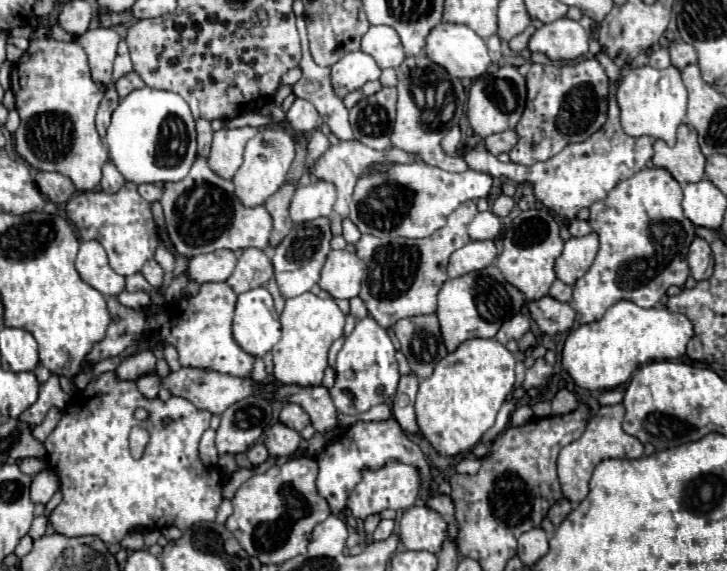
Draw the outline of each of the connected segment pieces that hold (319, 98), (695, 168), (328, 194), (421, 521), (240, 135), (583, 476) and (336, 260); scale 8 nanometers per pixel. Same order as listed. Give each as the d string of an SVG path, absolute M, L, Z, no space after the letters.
M298 18L298 32L300 32L302 49L302 60L300 60L302 78L294 84L294 94L304 100L308 98L316 106L322 122L332 130L332 134L338 140L354 140L348 122L348 110L330 86L330 68L318 66L310 56L304 18Z
M680 124L678 142L674 148L666 146L666 142L654 142L654 166L668 168L670 174L680 182L700 182L704 178L704 154L698 146L698 134L694 134L692 126Z
M310 182L308 186L298 186L290 202L290 218L294 224L302 224L320 216L330 216L334 206L336 190L328 182Z
M424 504L408 508L400 520L398 536L408 550L438 552L446 540L446 522L442 516Z
M222 128L214 132L212 150L208 156L208 166L226 180L232 180L236 170L242 164L242 154L246 142L256 134L256 128Z
M622 404L602 406L598 410L598 414L590 418L584 434L560 450L558 462L556 462L558 464L558 478L560 478L562 494L574 506L586 498L588 482L590 482L592 470L596 468L598 462L602 462L606 458L640 458L644 454L644 446L640 444L640 440L622 430L622 420L624 420L624 406Z
M332 250L320 274L320 288L334 298L354 298L360 292L362 260L348 250Z

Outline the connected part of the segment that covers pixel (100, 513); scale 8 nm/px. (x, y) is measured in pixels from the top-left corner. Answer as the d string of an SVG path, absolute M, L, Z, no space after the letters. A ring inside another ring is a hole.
M114 372L100 374L98 380L92 380L88 386L94 392L88 392L80 400L80 406L64 408L56 430L44 442L48 450L48 466L56 472L64 494L62 502L48 516L52 528L64 536L98 536L104 544L118 544L132 530L158 528L158 524L160 528L176 526L186 530L196 522L212 522L216 518L218 504L222 502L222 474L214 468L206 468L198 458L198 442L202 432L210 426L212 414L198 410L192 402L186 402L186 398L172 396L166 402L160 398L150 400L140 394L136 382L120 380ZM136 408L146 408L150 418L138 422L134 418ZM166 416L174 420L168 426L162 424L162 418ZM132 426L142 426L150 434L150 444L146 444L140 460L134 460L128 448L128 434Z

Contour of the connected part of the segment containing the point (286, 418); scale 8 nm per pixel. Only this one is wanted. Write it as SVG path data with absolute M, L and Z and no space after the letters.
M284 404L280 412L280 422L296 432L302 432L310 424L310 416L298 404Z

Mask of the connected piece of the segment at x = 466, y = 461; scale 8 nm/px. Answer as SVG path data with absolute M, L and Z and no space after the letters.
M466 457L456 466L456 472L460 474L474 475L478 472L480 466L480 459L476 457Z

